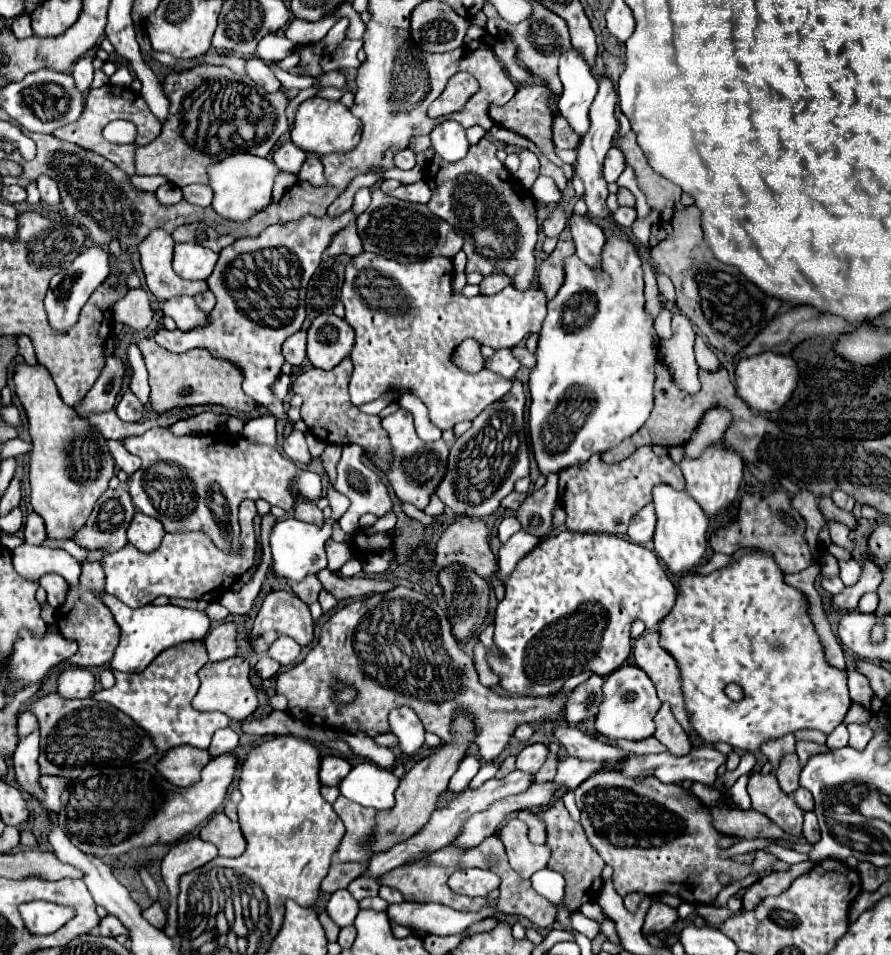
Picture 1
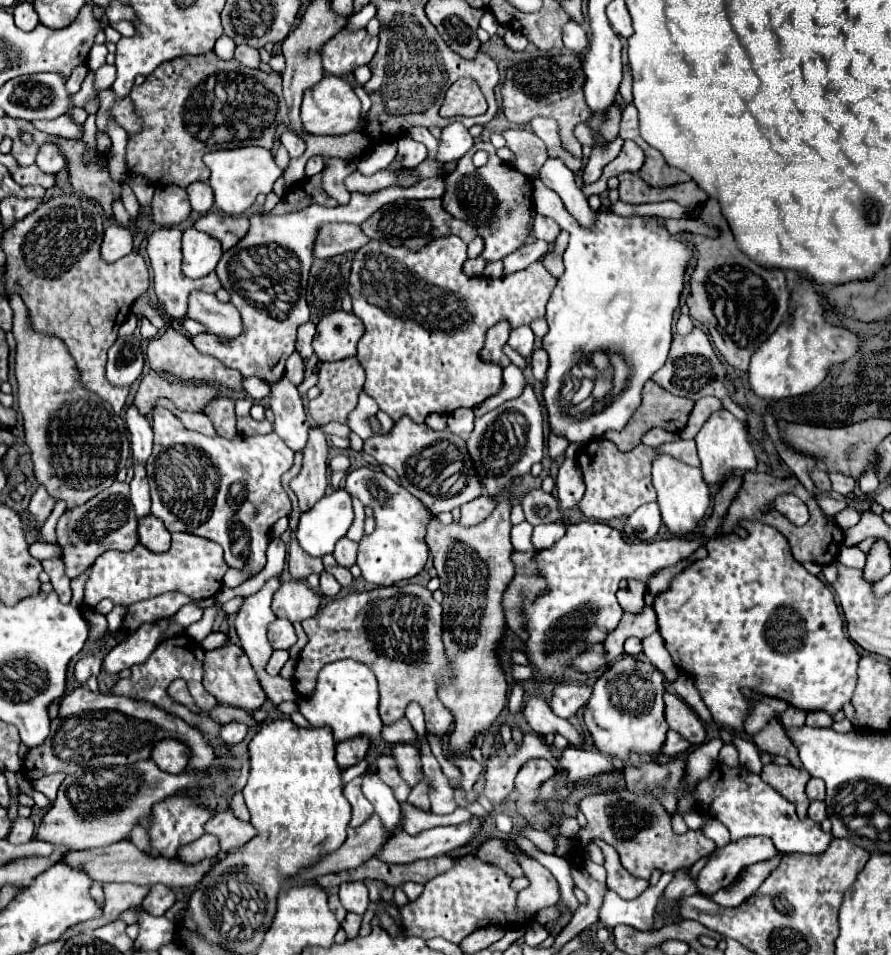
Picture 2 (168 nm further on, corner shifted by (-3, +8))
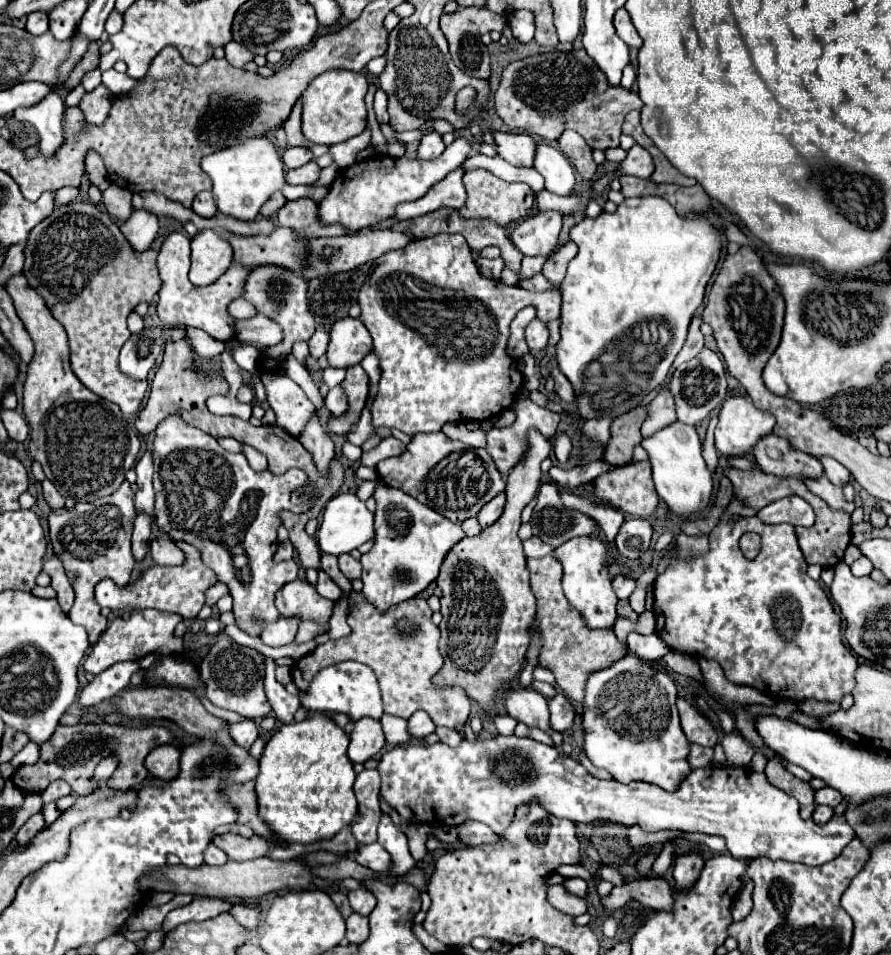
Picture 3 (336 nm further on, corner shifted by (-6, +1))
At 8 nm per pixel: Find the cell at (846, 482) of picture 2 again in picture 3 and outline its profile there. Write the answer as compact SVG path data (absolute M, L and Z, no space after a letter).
M823 457L823 459L821 459L821 465L823 465L823 471L825 471L825 477L827 477L835 487L843 489L843 487L849 483L849 471L847 471L841 463L833 461L831 457Z

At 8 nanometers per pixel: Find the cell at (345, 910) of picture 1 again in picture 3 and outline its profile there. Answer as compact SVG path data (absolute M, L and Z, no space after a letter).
M367 889L349 891L349 893L347 893L347 897L349 897L349 903L351 903L353 911L355 911L355 913L359 913L359 915L365 915L365 917L367 917L367 915L373 911L373 907L377 905L375 895L373 895L371 891L367 891Z

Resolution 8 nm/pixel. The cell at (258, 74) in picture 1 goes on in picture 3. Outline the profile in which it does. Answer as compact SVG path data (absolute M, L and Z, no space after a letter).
M231 41L231 43L225 45L225 59L227 59L233 67L243 69L249 61L253 61L253 53L249 53L243 45L237 45L235 41Z

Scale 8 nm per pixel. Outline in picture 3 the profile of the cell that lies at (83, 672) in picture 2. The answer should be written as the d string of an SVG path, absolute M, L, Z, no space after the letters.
M143 609L143 611L133 611L127 621L121 617L115 617L113 623L107 627L107 631L101 633L97 645L91 649L87 661L83 663L87 673L99 675L107 667L119 663L119 661L139 661L141 657L161 651L163 655L177 655L183 651L183 639L173 637L173 629L177 623L183 619L177 613L163 613L157 609Z

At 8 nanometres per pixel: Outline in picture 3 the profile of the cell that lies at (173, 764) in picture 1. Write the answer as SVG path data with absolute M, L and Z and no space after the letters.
M159 745L147 755L145 767L153 777L161 781L173 781L173 777L177 777L179 773L179 759L181 759L181 751L177 747Z

